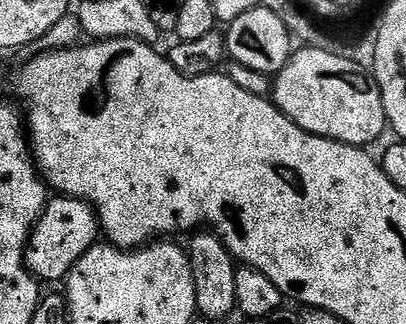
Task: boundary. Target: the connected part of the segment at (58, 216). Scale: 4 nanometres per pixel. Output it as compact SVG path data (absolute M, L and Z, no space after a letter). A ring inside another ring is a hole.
M51 197L40 220L34 225L30 243L26 245L26 268L43 283L61 283L70 275L71 268L80 260L80 256L92 249L99 238L98 216L93 206L78 198Z

